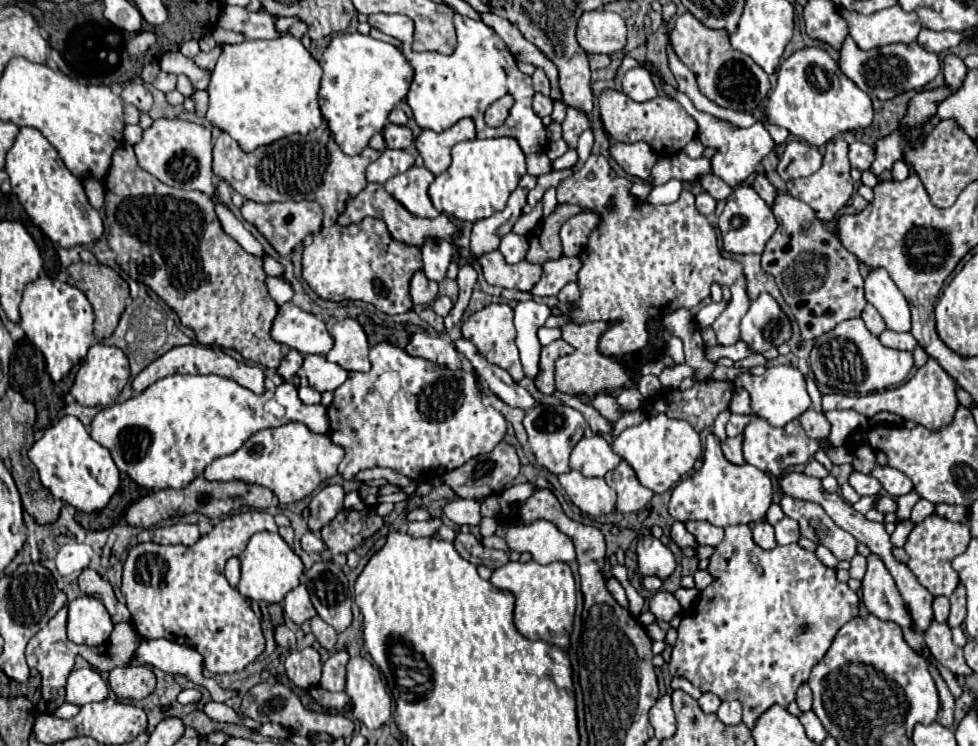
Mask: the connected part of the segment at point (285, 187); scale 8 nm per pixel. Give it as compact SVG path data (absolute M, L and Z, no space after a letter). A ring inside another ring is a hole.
M326 119L322 125L308 135L296 133L294 137L282 137L262 149L254 149L254 153L246 153L240 145L228 135L220 133L214 143L214 175L232 185L244 199L252 199L258 203L270 201L302 201L310 199L322 205L324 211L324 227L332 227L338 215L344 211L344 203L348 197L360 193L368 181L364 181L364 169L380 157L380 151L366 147L362 153L350 157L342 153L338 143L334 141Z

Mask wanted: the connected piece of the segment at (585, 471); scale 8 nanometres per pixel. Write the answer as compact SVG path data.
M602 435L582 437L570 455L570 469L580 471L586 477L604 477L614 469L622 457L612 451L608 441Z

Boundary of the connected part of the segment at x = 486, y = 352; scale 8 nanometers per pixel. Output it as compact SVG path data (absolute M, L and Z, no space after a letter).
M490 303L488 307L472 313L462 323L462 335L464 335L464 339L470 339L490 363L506 369L512 375L514 381L520 381L524 377L518 347L514 343L516 329L514 329L514 309L512 309L512 305L508 305L508 303Z

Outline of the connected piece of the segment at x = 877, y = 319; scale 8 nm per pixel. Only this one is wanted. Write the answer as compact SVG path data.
M868 303L868 305L864 307L864 311L862 311L862 319L864 319L868 331L870 331L872 335L876 335L876 337L886 329L886 323L882 321L880 313L878 313L870 303Z

